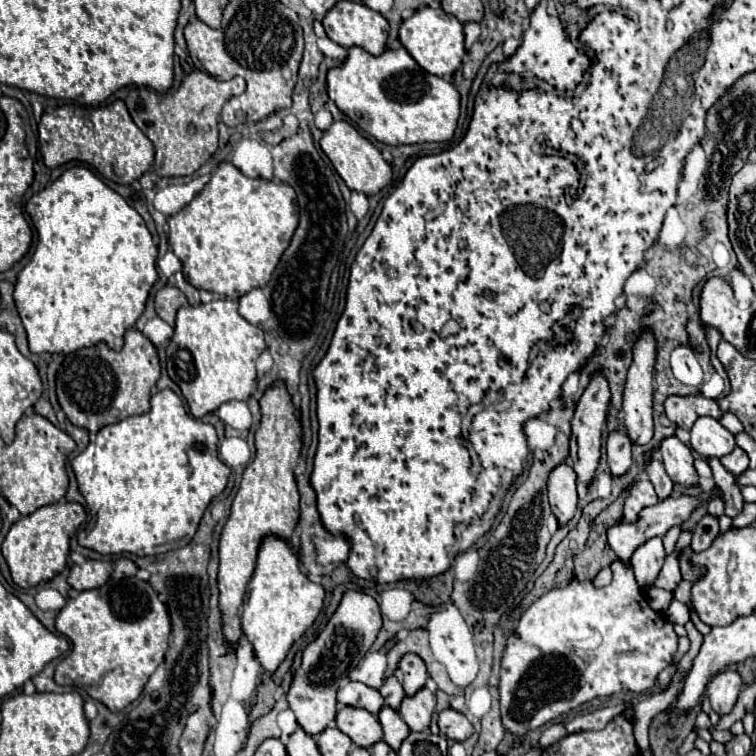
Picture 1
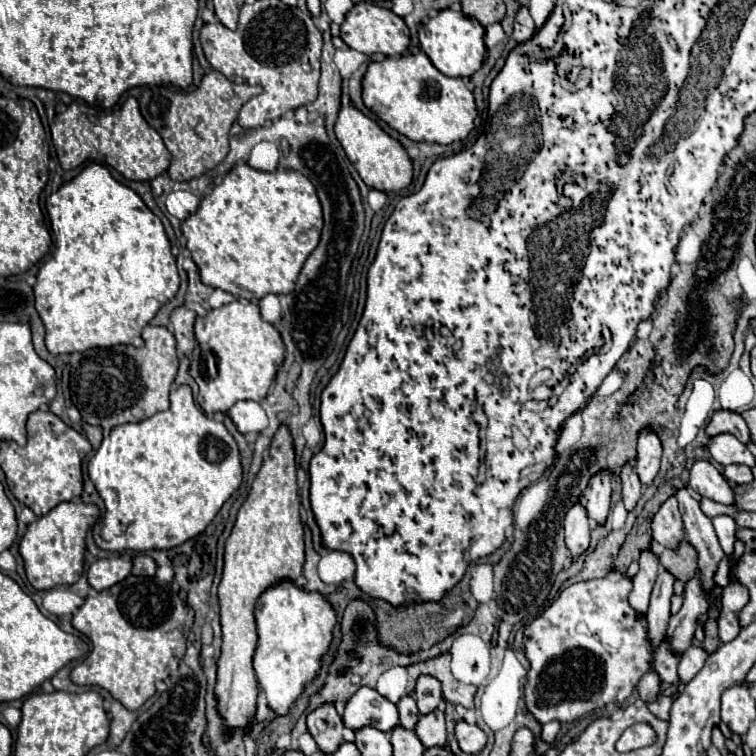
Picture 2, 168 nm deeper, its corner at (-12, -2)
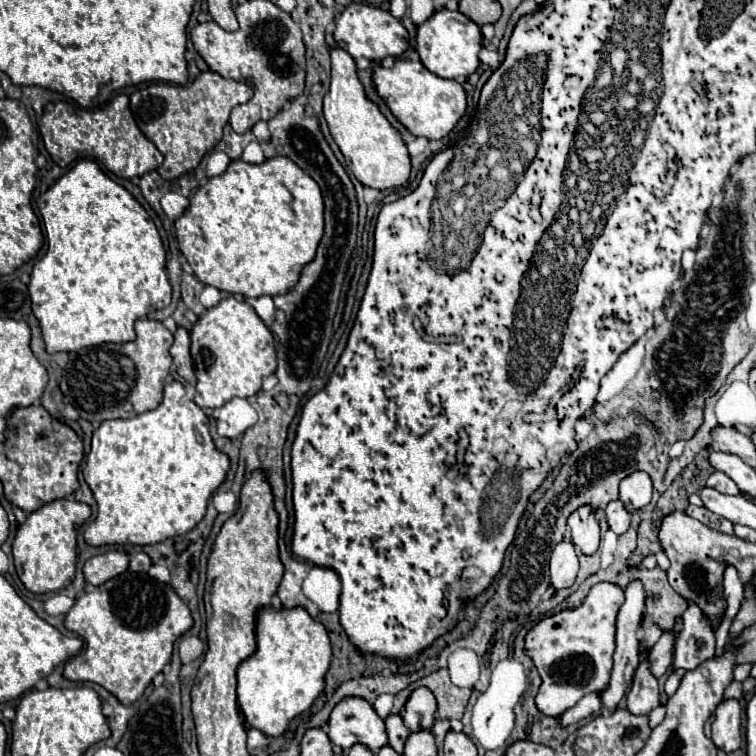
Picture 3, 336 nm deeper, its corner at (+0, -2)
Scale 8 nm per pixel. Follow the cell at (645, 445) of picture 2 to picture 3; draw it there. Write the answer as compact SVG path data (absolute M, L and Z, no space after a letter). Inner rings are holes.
M632 473L620 483L620 501L624 503L626 511L632 515L644 509L652 499L652 481L646 473Z

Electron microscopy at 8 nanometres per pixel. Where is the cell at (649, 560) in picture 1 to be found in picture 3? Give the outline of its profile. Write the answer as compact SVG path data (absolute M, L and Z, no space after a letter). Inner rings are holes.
M644 661L638 665L632 689L628 691L628 711L632 715L648 715L658 705L660 705L658 683L652 677L652 673L648 673L648 663Z

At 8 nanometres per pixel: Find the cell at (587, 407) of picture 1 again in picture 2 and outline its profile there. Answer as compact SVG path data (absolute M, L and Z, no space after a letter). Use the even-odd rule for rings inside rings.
M602 469L590 477L588 487L582 493L582 503L588 515L596 523L604 523L608 509L610 509L610 493L612 493L612 475L610 471Z

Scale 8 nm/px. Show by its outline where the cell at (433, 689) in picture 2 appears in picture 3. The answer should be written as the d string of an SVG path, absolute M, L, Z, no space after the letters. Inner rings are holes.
M416 689L406 703L402 719L404 725L412 733L416 733L416 731L430 731L436 719L434 715L436 715L436 699L432 697L432 693L428 693L428 689Z

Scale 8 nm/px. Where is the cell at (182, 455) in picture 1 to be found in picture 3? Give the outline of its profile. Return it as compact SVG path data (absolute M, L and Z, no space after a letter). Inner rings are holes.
M180 381L164 387L162 403L130 419L104 421L92 435L92 449L84 463L84 479L98 503L98 517L88 523L84 539L88 545L152 545L164 539L184 535L206 515L206 507L214 491L222 485L230 461L218 453L208 433L206 413L188 397Z

